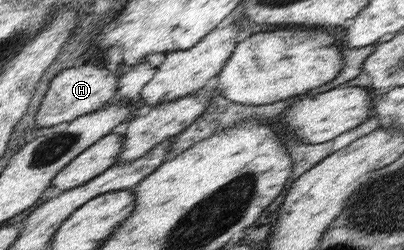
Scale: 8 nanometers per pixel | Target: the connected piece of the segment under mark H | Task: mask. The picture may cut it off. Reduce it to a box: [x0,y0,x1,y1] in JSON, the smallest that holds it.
[37,64,119,128]

